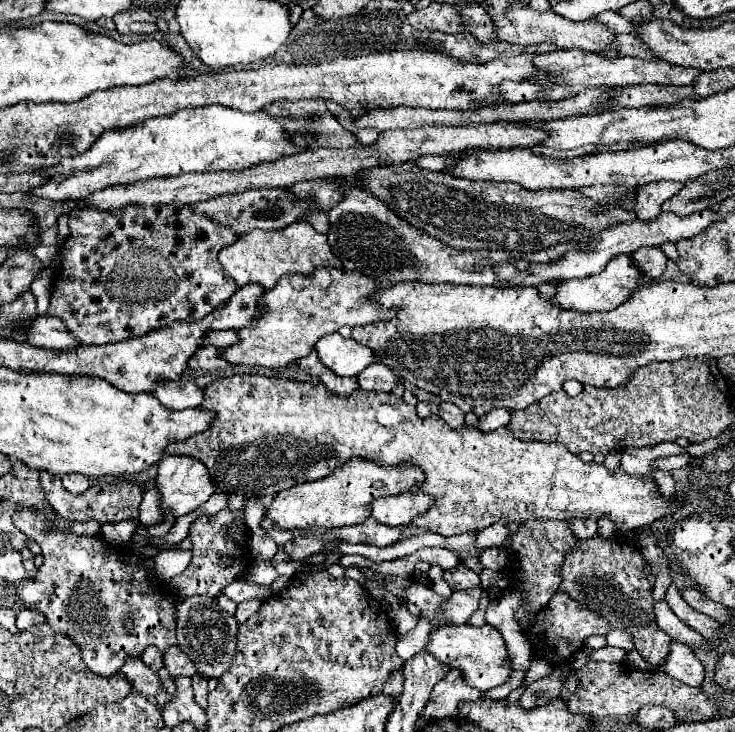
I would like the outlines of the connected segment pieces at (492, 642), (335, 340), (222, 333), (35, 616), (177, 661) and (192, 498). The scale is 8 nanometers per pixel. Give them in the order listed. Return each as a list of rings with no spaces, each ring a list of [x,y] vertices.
[[[462,624],[456,628],[446,626],[446,628],[432,630],[430,642],[426,644],[426,650],[430,654],[434,654],[440,662],[448,664],[450,668],[462,670],[464,680],[482,692],[492,690],[496,686],[502,686],[512,676],[512,662],[508,656],[506,642],[504,642],[500,630],[494,626],[488,626],[488,624],[480,626],[480,628],[474,628],[470,624]]]
[[[338,332],[322,336],[316,342],[320,362],[338,376],[358,376],[374,362],[372,350],[358,344],[354,338],[342,338]]]
[[[212,330],[206,334],[204,338],[204,346],[216,346],[216,348],[228,348],[232,344],[236,344],[238,332],[236,330]]]
[[[30,608],[20,610],[18,612],[18,618],[16,618],[18,630],[26,630],[26,628],[30,628],[34,624],[42,624],[42,622],[46,622],[44,620],[44,614],[42,612],[36,612],[36,610],[30,610]]]
[[[172,646],[164,652],[164,666],[170,672],[170,676],[194,676],[196,674],[192,660],[178,646]]]
[[[164,456],[158,464],[156,488],[162,494],[164,514],[172,514],[176,518],[196,510],[214,494],[214,484],[212,478],[208,476],[208,468],[200,464],[200,460],[192,460],[190,456]]]

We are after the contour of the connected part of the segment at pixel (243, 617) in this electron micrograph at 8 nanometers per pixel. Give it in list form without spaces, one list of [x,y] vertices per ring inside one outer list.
[[[248,600],[248,602],[238,604],[238,610],[236,610],[236,618],[238,618],[238,622],[240,622],[240,624],[246,622],[258,608],[260,608],[260,602],[258,602],[258,600]]]

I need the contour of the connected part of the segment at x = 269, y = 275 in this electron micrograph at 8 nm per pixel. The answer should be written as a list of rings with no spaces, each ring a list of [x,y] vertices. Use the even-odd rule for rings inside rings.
[[[304,220],[290,224],[288,228],[280,228],[276,232],[256,230],[256,232],[248,232],[244,236],[238,236],[238,240],[234,244],[220,250],[218,260],[222,264],[224,274],[230,276],[238,288],[246,286],[250,282],[256,282],[256,284],[264,286],[266,290],[274,288],[276,282],[288,274],[312,276],[316,266],[342,268],[340,260],[332,254],[332,248],[326,242],[326,234],[318,234]]]

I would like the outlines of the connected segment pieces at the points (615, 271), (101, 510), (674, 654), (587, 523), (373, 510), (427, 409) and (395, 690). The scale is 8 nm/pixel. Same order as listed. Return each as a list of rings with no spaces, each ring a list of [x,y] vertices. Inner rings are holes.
[[[616,256],[596,276],[584,276],[580,280],[566,280],[564,284],[560,284],[558,294],[552,300],[554,304],[560,304],[562,308],[570,308],[578,312],[606,312],[606,310],[620,306],[620,302],[628,300],[634,294],[634,290],[640,288],[642,282],[644,282],[644,276],[640,276],[640,272],[634,268],[632,256]]]
[[[40,472],[40,482],[42,482],[46,498],[48,498],[50,506],[56,510],[56,514],[66,520],[76,520],[76,522],[84,522],[84,520],[96,520],[98,524],[116,524],[120,520],[134,522],[138,518],[138,506],[144,496],[144,484],[136,482],[136,480],[128,480],[128,478],[98,480],[88,488],[88,492],[84,492],[80,496],[72,496],[62,486],[60,476],[52,476],[50,472]]]
[[[676,640],[670,642],[668,660],[664,660],[664,672],[670,678],[676,678],[690,686],[700,686],[704,680],[704,668],[696,654],[686,644],[680,644]]]
[[[572,518],[568,520],[568,526],[576,538],[588,538],[596,534],[596,520],[584,520],[584,518]]]
[[[396,494],[388,498],[378,498],[370,504],[370,518],[388,526],[406,526],[414,516],[426,512],[434,498],[430,494]]]
[[[418,402],[416,410],[418,410],[420,418],[430,418],[430,416],[438,414],[438,404],[434,404],[434,402]]]
[[[398,668],[396,672],[392,672],[392,676],[386,680],[386,684],[384,684],[384,694],[388,694],[388,696],[394,696],[394,698],[398,698],[400,694],[402,694],[402,684],[404,684],[404,676],[402,676],[402,670]]]

